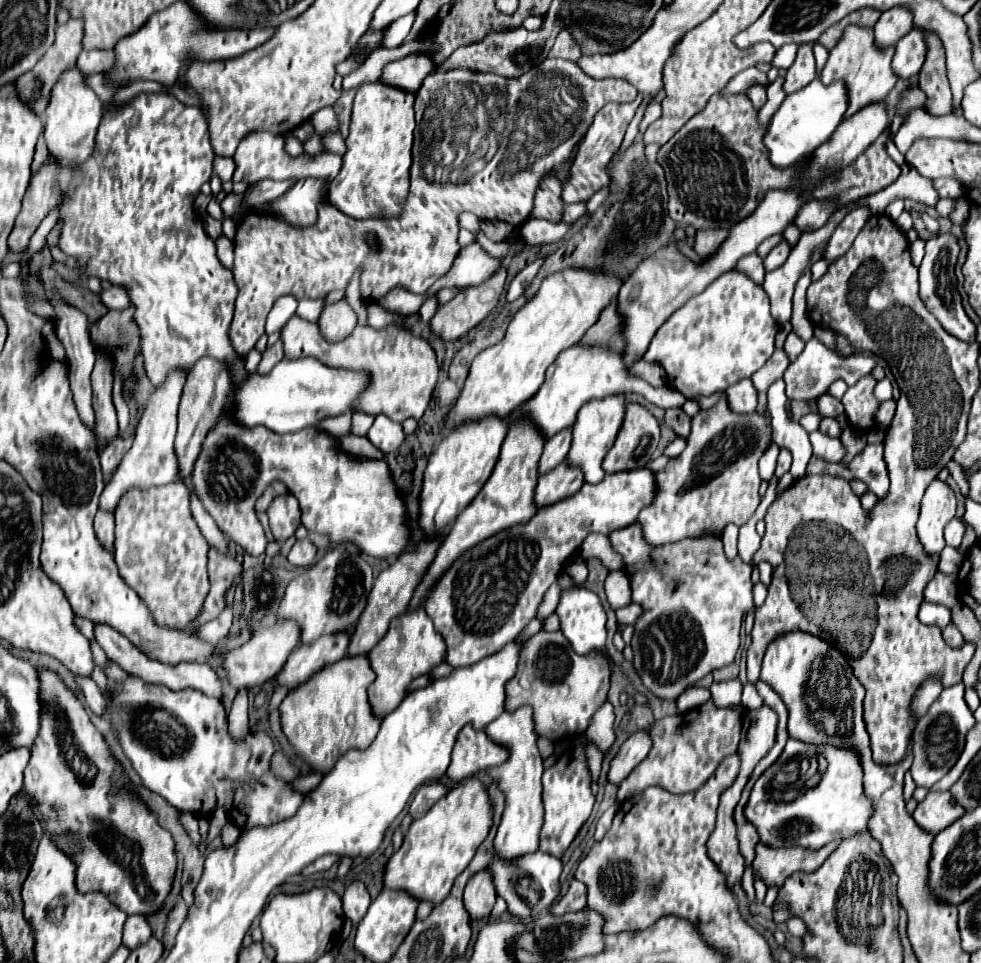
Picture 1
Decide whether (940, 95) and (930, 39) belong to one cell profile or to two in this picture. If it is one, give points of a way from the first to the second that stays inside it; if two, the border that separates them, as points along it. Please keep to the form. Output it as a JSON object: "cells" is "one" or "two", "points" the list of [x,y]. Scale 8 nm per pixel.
{"cells":"one","points":[[942,93]]}

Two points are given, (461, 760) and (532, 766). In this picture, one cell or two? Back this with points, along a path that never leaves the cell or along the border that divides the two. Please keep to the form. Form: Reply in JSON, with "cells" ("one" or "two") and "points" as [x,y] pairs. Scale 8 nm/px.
{"cells":"two","points":[[483,730],[494,743],[503,745],[509,751],[509,757],[505,763],[487,768],[485,772]]}

